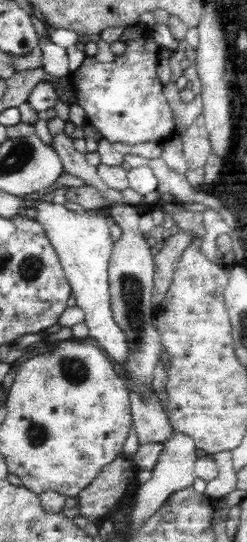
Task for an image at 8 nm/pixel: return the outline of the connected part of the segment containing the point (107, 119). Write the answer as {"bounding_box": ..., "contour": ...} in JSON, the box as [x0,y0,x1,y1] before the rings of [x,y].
{"bounding_box":[67,29,175,146],"contour":[[[144,29],[142,37],[126,43],[125,52],[117,56],[112,63],[98,62],[96,58],[86,56],[78,71],[71,73],[67,78],[72,79],[76,90],[76,103],[86,112],[86,122],[95,127],[98,133],[111,144],[120,141],[132,146],[145,141],[164,142],[175,133],[173,112],[163,95],[163,85],[157,75],[160,60],[159,45],[154,41],[151,33],[152,29]]]}

